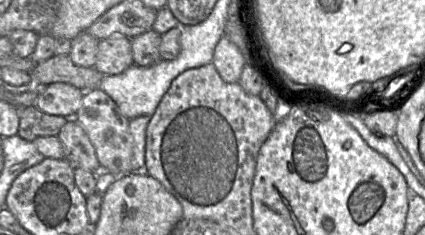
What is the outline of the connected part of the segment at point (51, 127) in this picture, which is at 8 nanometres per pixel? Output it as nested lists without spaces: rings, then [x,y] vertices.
[[[16,107],[18,109],[19,129],[17,135],[33,142],[38,137],[57,136],[68,121],[61,116],[53,116],[40,111],[37,107]]]

